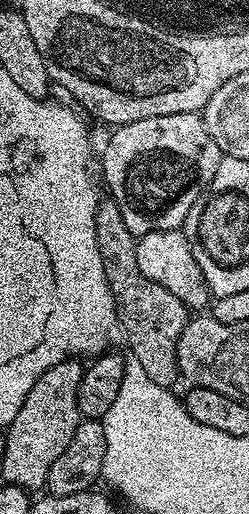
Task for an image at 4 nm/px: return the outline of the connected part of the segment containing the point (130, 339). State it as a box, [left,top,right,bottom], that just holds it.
[96,198,186,388]

